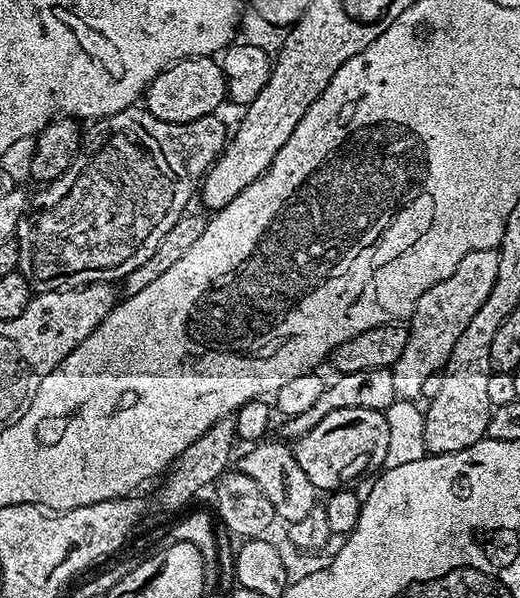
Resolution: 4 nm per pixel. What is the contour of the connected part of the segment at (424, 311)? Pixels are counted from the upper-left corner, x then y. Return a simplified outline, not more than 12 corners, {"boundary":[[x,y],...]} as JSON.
{"boundary":[[470,251],[418,299],[392,364],[397,398],[448,362],[498,273]]}

